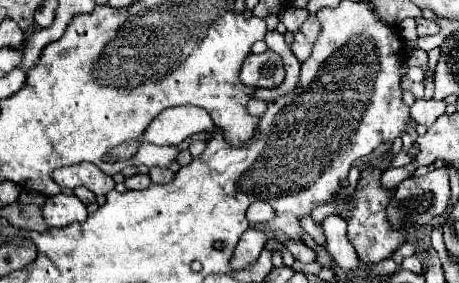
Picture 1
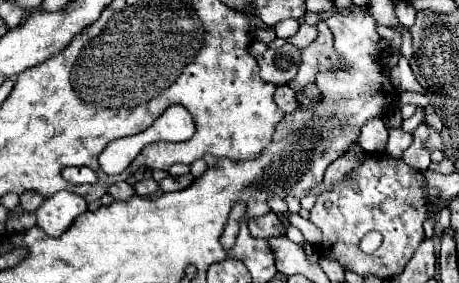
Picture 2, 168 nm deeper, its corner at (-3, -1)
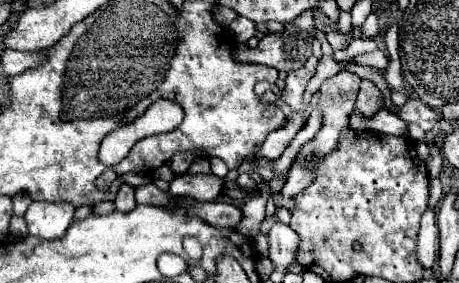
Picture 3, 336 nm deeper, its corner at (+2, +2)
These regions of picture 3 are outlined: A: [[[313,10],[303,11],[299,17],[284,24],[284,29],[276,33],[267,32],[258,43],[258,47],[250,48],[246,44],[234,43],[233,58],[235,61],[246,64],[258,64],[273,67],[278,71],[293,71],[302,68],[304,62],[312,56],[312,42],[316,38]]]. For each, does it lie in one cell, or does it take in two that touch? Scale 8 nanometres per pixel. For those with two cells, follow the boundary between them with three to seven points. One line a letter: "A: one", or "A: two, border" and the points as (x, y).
A: one

